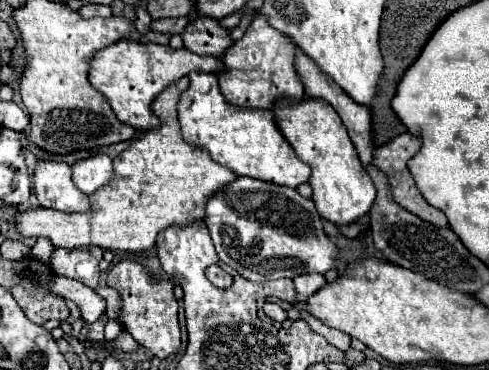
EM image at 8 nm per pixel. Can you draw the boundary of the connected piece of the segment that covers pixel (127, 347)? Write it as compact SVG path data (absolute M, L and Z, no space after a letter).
M122 330L120 335L112 342L104 341L104 344L100 346L104 349L117 349L121 350L123 353L130 353L138 348L138 343L131 338L131 335Z

